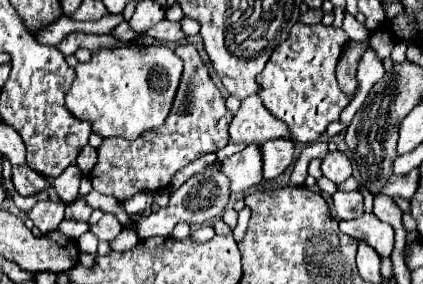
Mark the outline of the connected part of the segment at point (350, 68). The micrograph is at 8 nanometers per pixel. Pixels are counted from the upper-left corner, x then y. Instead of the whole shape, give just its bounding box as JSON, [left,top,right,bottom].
[337,40,369,96]

